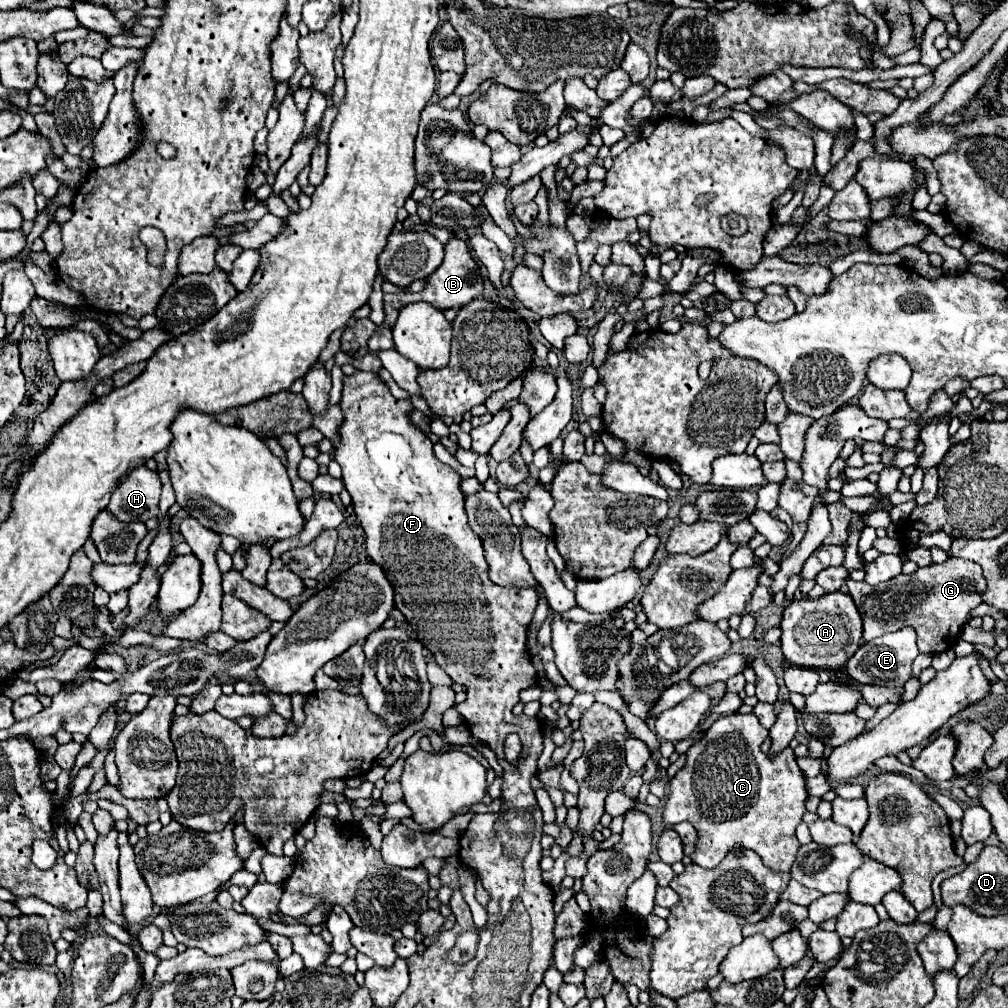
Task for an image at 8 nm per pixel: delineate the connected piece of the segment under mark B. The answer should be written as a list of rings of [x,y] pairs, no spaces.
[[[452,238],[448,244],[446,244],[446,256],[444,256],[444,262],[440,264],[440,268],[428,276],[428,284],[422,292],[414,294],[414,292],[400,292],[400,294],[384,294],[384,310],[386,310],[386,324],[392,326],[396,322],[396,316],[398,316],[398,310],[410,302],[428,302],[440,310],[446,310],[446,308],[462,308],[464,304],[468,304],[474,296],[480,296],[482,294],[482,278],[480,278],[480,272],[478,272],[478,264],[474,262],[472,254],[470,254],[470,248],[464,240],[460,238]]]

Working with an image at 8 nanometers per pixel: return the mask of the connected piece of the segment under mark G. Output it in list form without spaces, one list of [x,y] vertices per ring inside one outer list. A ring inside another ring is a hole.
[[[948,558],[944,564],[918,568],[914,574],[900,574],[876,588],[854,580],[848,580],[846,588],[862,616],[864,642],[872,642],[882,634],[910,626],[918,634],[918,650],[922,654],[940,654],[954,646],[962,626],[968,622],[970,610],[982,604],[986,580],[980,564],[962,558]]]

